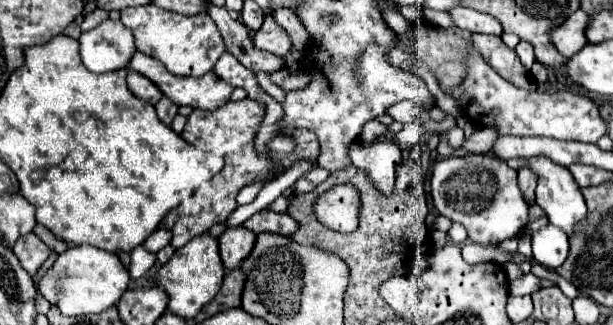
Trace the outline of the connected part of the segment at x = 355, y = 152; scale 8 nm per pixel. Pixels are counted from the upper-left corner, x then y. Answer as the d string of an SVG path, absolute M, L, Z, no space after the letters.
M372 142L372 144L350 144L350 160L354 166L366 170L374 186L390 196L396 180L396 164L400 162L400 148L392 142Z

